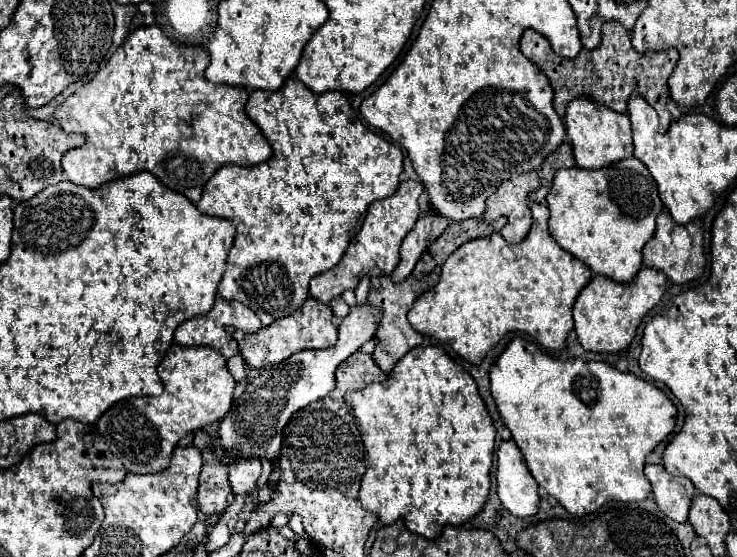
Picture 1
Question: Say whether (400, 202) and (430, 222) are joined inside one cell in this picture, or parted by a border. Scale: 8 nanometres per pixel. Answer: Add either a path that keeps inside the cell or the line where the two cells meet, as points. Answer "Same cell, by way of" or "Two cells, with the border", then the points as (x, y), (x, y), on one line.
Two cells, with the border (391, 275), (400, 263), (402, 242), (406, 234), (414, 227), (421, 213)

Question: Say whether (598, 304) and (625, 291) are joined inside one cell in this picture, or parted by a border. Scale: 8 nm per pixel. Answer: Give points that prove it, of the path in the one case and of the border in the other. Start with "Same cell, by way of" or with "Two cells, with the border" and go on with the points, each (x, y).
Same cell, by way of (622, 303)

